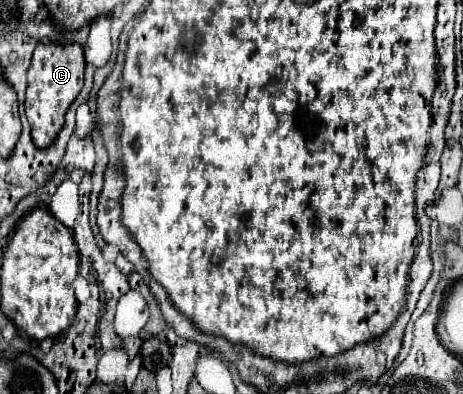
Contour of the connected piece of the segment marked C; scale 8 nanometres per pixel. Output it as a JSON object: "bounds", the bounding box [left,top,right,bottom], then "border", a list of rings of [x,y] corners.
{"bounds":[25,43,85,149],"border":[[[55,43],[37,45],[37,51],[33,53],[29,67],[29,85],[25,97],[25,115],[31,125],[31,139],[35,147],[47,149],[57,139],[65,123],[65,113],[83,87],[83,73],[85,73],[85,59],[81,45],[77,43],[69,43],[65,47]]]}

